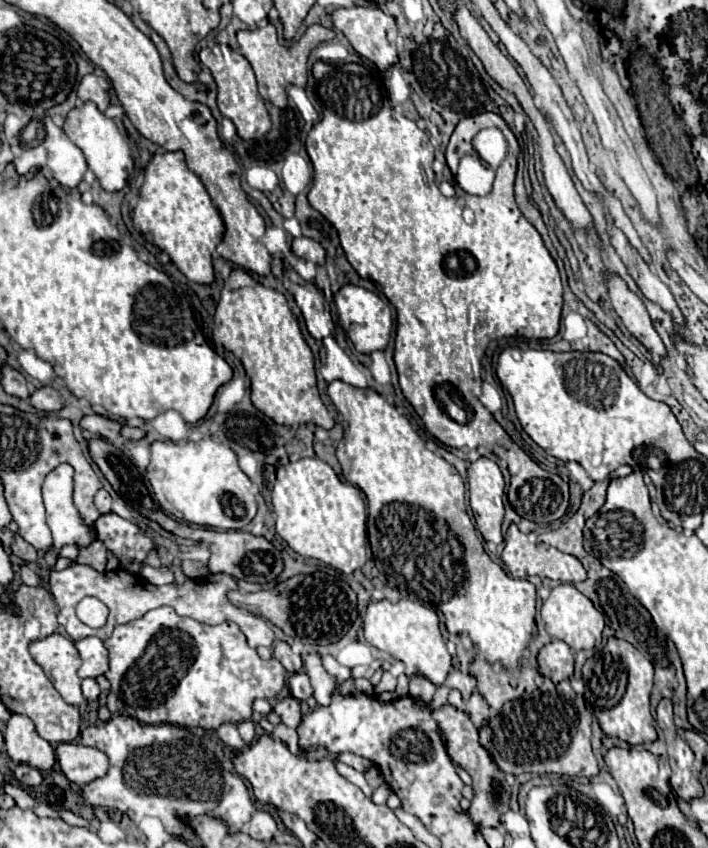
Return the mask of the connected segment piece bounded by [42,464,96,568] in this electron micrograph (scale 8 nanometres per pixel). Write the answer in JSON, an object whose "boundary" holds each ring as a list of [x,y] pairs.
{"boundary":[[[58,464],[44,480],[44,486],[42,486],[42,494],[44,494],[44,506],[46,506],[46,514],[48,514],[48,526],[52,530],[52,546],[46,550],[44,554],[44,560],[50,568],[54,568],[56,560],[58,560],[58,554],[64,546],[68,544],[76,544],[80,550],[90,546],[94,540],[96,540],[96,530],[94,526],[88,526],[84,522],[84,518],[80,516],[78,508],[74,506],[72,502],[72,494],[74,494],[74,468],[70,464]]]}

